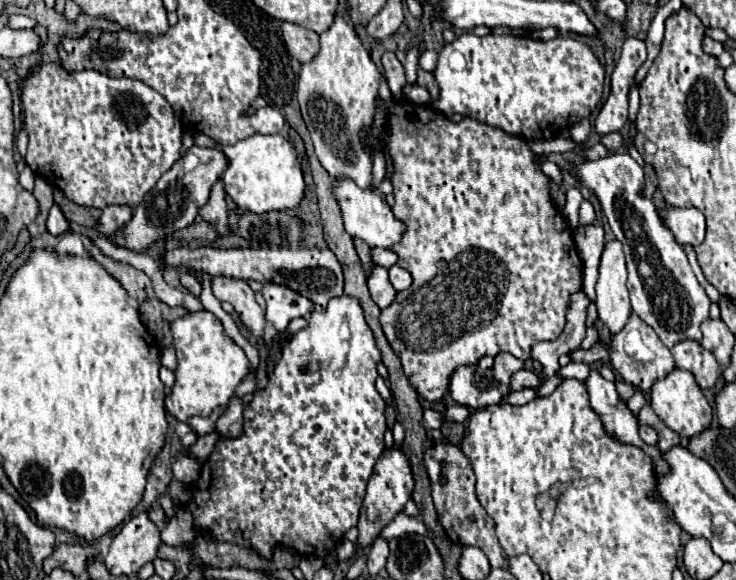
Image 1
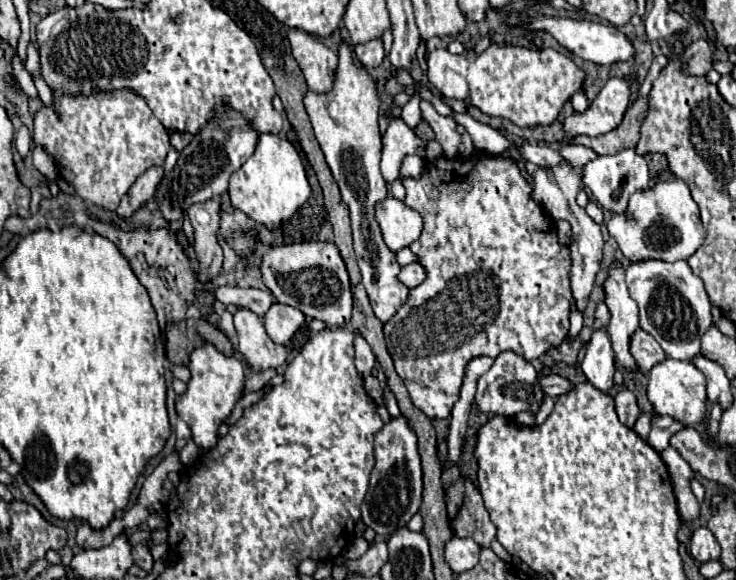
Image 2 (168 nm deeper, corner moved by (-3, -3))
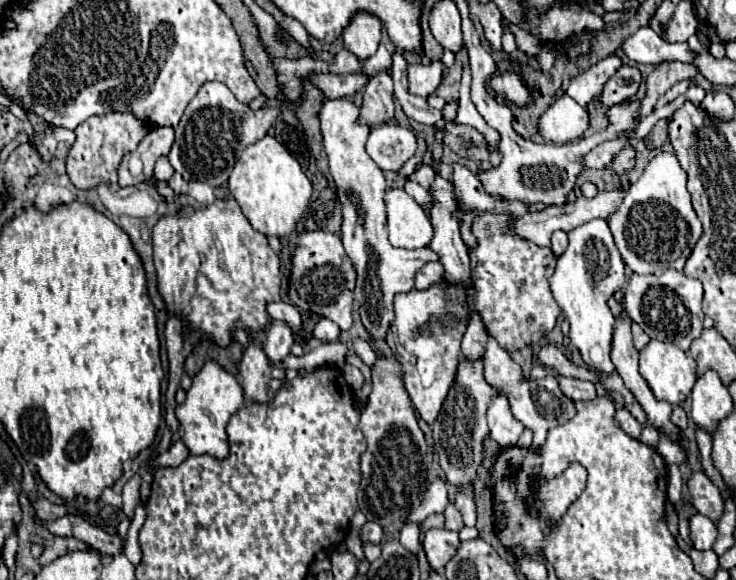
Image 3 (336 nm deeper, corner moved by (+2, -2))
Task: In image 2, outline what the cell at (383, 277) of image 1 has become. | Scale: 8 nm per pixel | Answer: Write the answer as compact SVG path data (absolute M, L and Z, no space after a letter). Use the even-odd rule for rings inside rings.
M346 41L338 45L338 67L334 75L332 91L314 93L308 91L304 95L304 105L314 127L320 149L326 157L326 163L340 187L344 203L350 207L352 219L352 235L354 235L354 251L362 271L362 285L366 287L368 299L376 317L386 323L408 299L408 287L400 283L398 273L400 265L384 241L380 239L380 229L376 227L372 207L380 199L386 197L388 187L380 175L380 153L382 153L382 137L378 131L378 111L380 111L380 95L376 81L370 73L352 57L352 51Z

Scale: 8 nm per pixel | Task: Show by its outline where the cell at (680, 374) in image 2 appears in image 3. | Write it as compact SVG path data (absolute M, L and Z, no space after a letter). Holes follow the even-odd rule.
M649 340L649 344L639 352L639 364L641 364L641 374L649 382L655 398L667 400L671 404L681 404L691 394L693 384L697 380L697 374L695 374L697 364L695 364L695 360L687 352L679 350L671 342Z

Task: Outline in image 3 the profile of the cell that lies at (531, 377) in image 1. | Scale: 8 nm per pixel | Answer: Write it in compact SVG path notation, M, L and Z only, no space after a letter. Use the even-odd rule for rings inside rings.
M559 376L557 380L559 380L561 390L563 390L569 398L573 398L575 402L577 402L577 400L593 400L593 398L597 396L593 382L581 382L581 380L563 378L563 376Z

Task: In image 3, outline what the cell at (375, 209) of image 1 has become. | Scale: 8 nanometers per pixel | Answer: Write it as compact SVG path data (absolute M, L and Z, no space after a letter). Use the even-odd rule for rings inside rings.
M387 190L387 226L391 244L399 248L425 248L433 238L433 226L425 210L403 190Z

